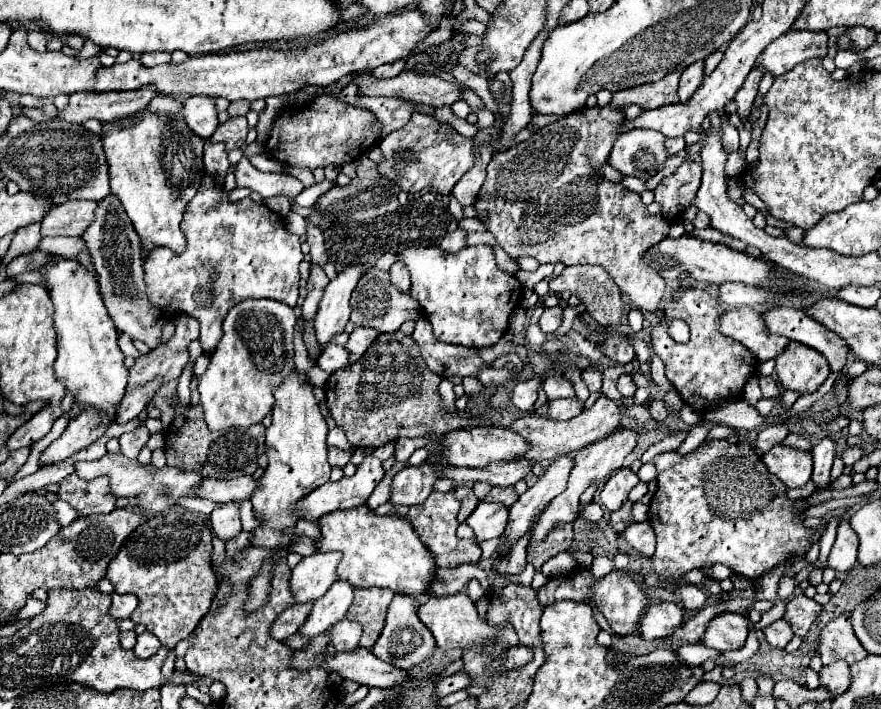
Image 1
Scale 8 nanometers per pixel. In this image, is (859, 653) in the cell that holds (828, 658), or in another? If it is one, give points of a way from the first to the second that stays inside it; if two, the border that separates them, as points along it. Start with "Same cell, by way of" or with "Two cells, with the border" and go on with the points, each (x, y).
Same cell, by way of (847, 650)

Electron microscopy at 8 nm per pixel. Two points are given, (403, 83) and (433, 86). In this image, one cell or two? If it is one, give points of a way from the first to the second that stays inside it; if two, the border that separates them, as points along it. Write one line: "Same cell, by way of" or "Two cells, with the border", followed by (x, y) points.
Same cell, by way of (418, 88)

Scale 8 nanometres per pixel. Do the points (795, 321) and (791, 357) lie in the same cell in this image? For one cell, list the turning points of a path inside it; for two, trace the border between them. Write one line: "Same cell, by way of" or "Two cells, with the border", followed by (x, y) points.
Two cells, with the border (790, 341), (807, 345), (807, 347), (822, 353), (832, 372)

